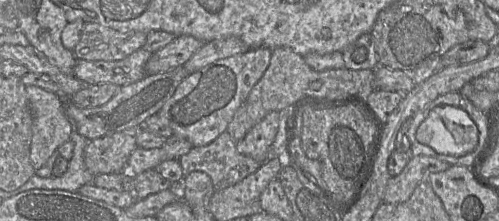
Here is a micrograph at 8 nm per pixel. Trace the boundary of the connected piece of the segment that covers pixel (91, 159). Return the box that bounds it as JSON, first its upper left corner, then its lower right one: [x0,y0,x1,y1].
[84,128,137,175]

